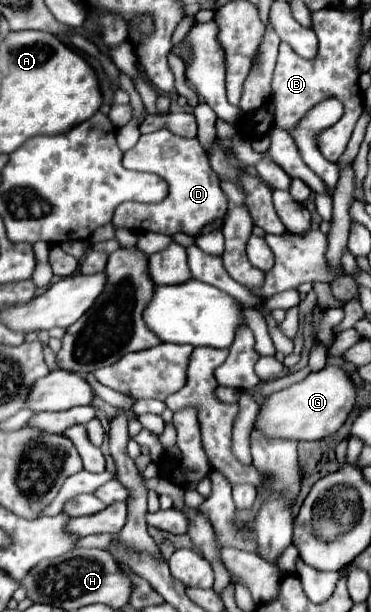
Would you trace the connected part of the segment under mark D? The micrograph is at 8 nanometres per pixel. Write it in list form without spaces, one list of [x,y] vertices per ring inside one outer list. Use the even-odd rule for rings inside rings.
[[[159,129],[155,133],[141,135],[137,145],[123,155],[123,167],[133,171],[155,173],[169,185],[169,193],[161,203],[121,203],[115,209],[113,225],[131,231],[155,231],[163,235],[173,235],[177,231],[197,237],[203,227],[219,221],[225,215],[227,197],[219,187],[219,177],[213,173],[205,151],[197,139],[183,139],[169,129]]]

